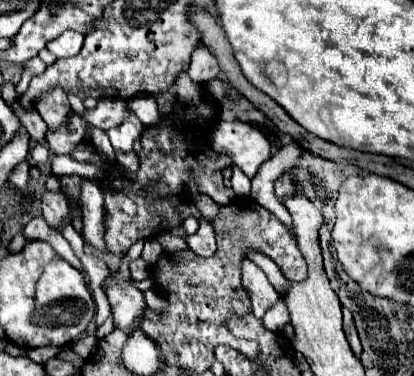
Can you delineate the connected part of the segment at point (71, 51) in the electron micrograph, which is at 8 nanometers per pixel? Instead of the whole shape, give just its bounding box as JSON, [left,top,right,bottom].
[47,31,83,59]

